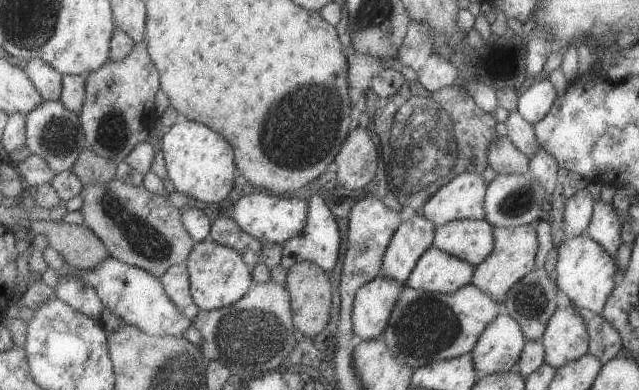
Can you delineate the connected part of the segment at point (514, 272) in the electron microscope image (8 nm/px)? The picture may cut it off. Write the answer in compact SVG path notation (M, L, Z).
M525 224L516 228L493 228L492 234L493 249L482 262L474 267L470 283L503 305L507 290L511 285L533 269L538 242L534 224Z

